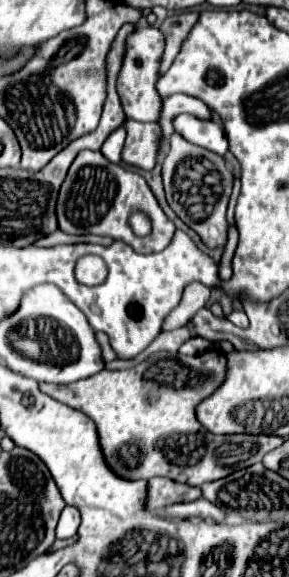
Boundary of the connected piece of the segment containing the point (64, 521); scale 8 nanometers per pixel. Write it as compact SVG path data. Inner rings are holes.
M65 506L61 518L59 518L59 524L57 524L57 538L69 538L73 534L77 534L77 528L79 528L79 518L81 514L77 512L75 506Z

